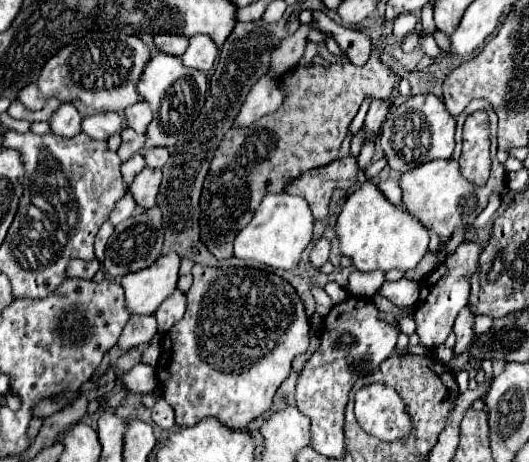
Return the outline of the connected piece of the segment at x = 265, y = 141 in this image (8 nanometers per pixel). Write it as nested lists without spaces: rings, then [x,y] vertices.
[[[373,51],[365,65],[353,65],[345,59],[329,67],[297,65],[291,77],[287,79],[289,97],[285,99],[285,103],[275,113],[261,117],[257,123],[253,123],[253,127],[233,127],[231,131],[227,131],[213,157],[201,193],[201,239],[207,245],[207,249],[217,259],[233,257],[233,239],[251,221],[253,211],[259,207],[261,199],[267,193],[281,193],[285,185],[297,179],[301,173],[335,161],[339,155],[339,147],[345,139],[347,127],[357,115],[365,95],[371,93],[389,97],[395,85],[395,75],[397,73],[381,61],[379,51]]]

